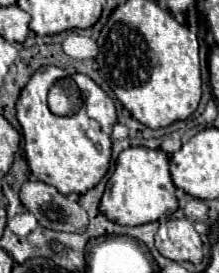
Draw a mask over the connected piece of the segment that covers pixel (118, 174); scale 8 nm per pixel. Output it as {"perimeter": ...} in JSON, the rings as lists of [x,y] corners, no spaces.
{"perimeter":[[[145,146],[127,148],[119,154],[113,176],[107,182],[101,210],[113,222],[121,226],[139,226],[155,222],[161,216],[173,214],[179,204],[175,196],[177,188],[169,174],[169,156],[163,150],[151,150]]]}

